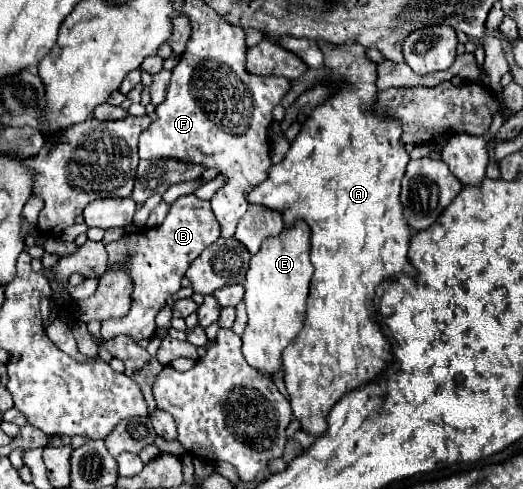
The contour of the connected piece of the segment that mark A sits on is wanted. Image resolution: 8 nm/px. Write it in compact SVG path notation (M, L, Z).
M319 42L321 50L325 52L325 66L331 68L331 76L329 76L329 82L337 82L339 86L339 92L335 96L331 96L327 102L323 102L321 106L317 106L311 116L305 120L301 132L297 134L297 138L291 142L291 148L287 152L287 156L277 164L277 166L271 166L269 170L269 176L257 184L257 188L253 188L253 192L249 192L247 200L249 204L263 204L267 208L273 208L273 210L281 210L285 214L285 226L289 226L293 220L305 220L309 226L311 226L311 262L315 266L315 274L313 274L313 280L311 280L311 288L309 288L309 298L307 298L307 316L305 316L305 324L303 324L303 330L297 334L295 340L293 340L290 346L287 346L282 353L283 364L283 380L285 380L285 388L289 392L289 402L291 402L291 408L293 408L293 416L301 422L301 430L315 436L315 438L321 438L327 430L327 412L337 404L337 400L341 400L341 396L377 380L393 362L393 352L391 352L391 342L385 338L385 334L381 332L381 324L375 320L375 304L373 304L373 298L375 298L375 290L381 282L385 280L393 280L393 278L399 278L397 274L409 274L409 276L417 276L417 270L409 264L407 260L407 248L409 248L409 242L411 242L411 230L403 218L403 212L401 212L401 202L399 202L399 188L401 188L401 178L405 174L405 166L409 162L409 154L405 150L405 146L399 142L401 138L401 124L397 120L383 120L383 118L377 118L373 112L371 112L371 106L373 106L373 100L375 100L375 94L377 94L377 88L375 88L375 78L377 78L377 66L375 62L367 60L365 58L365 48L361 44L343 44L343 46L331 46L331 44L325 44L325 42Z

